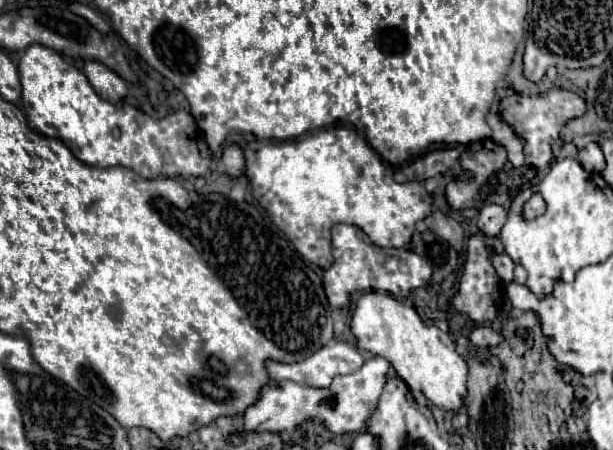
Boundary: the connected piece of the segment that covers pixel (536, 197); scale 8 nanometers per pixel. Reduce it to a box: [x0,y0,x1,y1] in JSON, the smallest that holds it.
[523,194,547,220]

